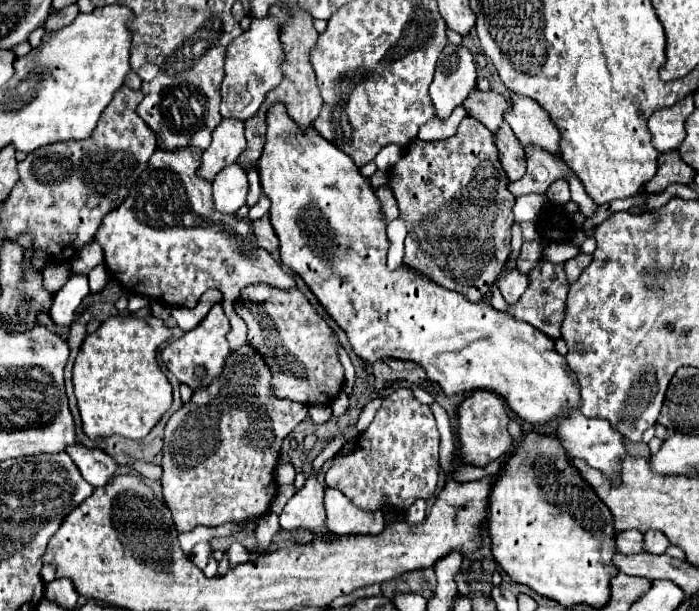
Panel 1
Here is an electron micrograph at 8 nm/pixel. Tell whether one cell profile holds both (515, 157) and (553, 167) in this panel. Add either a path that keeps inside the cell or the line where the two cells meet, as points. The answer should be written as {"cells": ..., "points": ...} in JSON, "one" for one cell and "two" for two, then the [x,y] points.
{"cells":"two","points":[[510,182],[517,182],[517,180],[521,180],[521,178],[523,178],[523,176],[525,176],[526,174],[527,158],[522,145]]}

